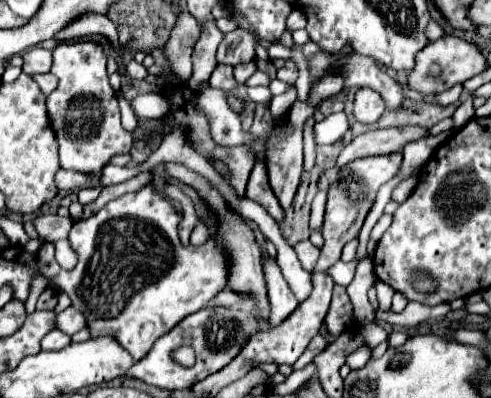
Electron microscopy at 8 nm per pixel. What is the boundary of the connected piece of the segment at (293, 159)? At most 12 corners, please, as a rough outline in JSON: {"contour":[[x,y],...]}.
{"contour":[[327,75],[307,103],[293,103],[289,125],[275,129],[265,153],[269,183],[291,207],[303,171],[301,129],[321,101],[341,91]]}

